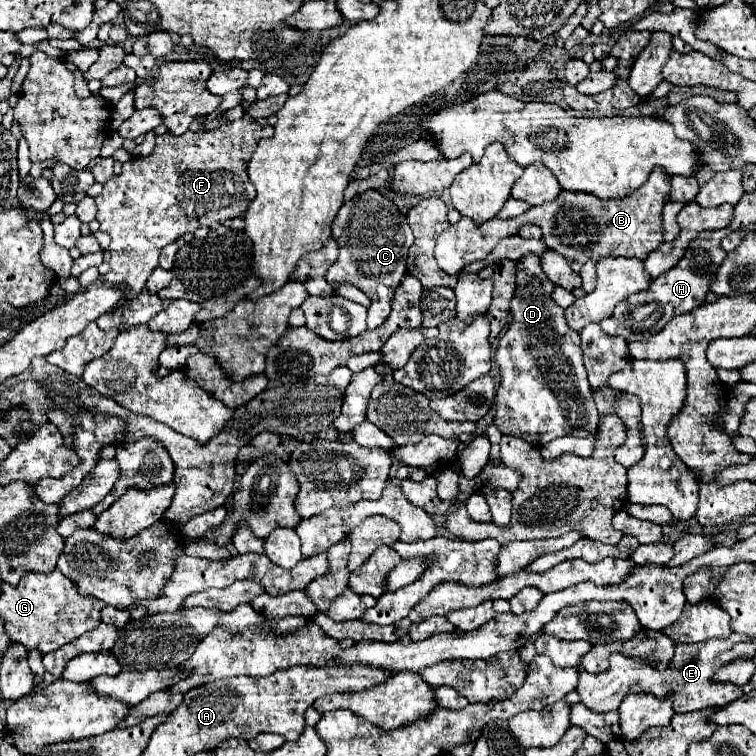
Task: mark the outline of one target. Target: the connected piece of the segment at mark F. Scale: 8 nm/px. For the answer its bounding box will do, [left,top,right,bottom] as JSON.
[96,113,274,303]

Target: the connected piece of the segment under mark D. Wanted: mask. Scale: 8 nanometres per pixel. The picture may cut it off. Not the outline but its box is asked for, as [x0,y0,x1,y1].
[494,253,598,447]

